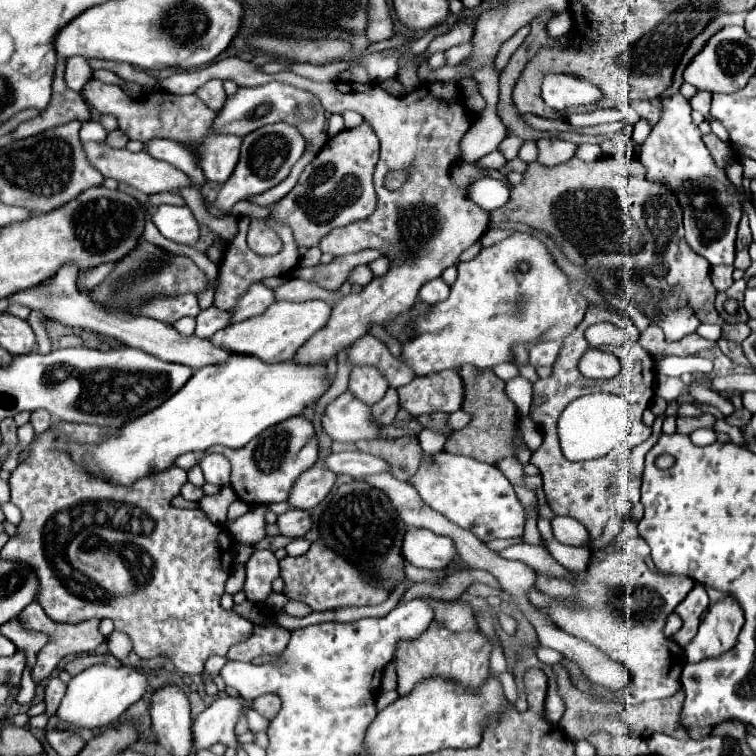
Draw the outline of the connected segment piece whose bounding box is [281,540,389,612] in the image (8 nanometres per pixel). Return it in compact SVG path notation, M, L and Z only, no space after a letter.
M321 540L313 542L311 548L301 556L285 556L281 560L281 578L285 580L283 594L289 600L299 600L311 606L315 612L337 610L345 606L367 606L367 604L381 604L389 598L389 592L369 582L357 566L349 566L345 558L333 554Z

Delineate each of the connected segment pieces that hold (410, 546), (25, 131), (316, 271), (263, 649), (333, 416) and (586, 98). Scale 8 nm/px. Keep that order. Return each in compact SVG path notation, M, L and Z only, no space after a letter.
M407 530L403 540L403 556L417 568L439 570L457 556L451 538L433 534L431 530Z
M59 58L57 70L55 70L55 80L53 80L53 96L51 96L49 106L45 110L41 110L41 114L37 118L19 124L11 132L13 140L29 138L33 134L49 130L51 126L59 126L59 124L65 124L71 120L85 122L89 118L89 108L87 108L83 96L79 92L73 92L71 88L67 88L63 72L65 72L65 60Z
M361 250L361 252L349 254L349 256L339 256L329 264L317 264L317 266L311 266L311 268L299 266L295 270L295 276L309 280L309 282L315 282L325 290L337 290L347 280L349 270L353 270L353 266L369 264L371 260L375 260L379 256L381 254L377 250Z
M255 626L253 638L233 646L227 658L239 662L253 662L257 656L281 654L287 642L289 642L289 630L281 626Z
M343 392L333 400L323 414L323 428L337 442L359 442L381 438L381 426L375 424L371 406L355 398L353 394Z
M549 74L543 82L543 100L555 110L567 110L573 106L589 106L603 98L603 92L589 82L581 82L571 74Z

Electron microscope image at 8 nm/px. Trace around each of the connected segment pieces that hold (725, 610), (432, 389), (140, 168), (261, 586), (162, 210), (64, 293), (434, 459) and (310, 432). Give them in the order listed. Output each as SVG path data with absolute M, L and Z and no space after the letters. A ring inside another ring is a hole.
M733 596L717 600L713 606L709 606L709 612L699 626L697 636L685 648L687 662L697 663L731 650L737 642L743 622L743 610Z
M457 370L417 376L399 388L401 408L413 416L431 412L455 412L463 404L463 380Z
M85 142L85 152L87 158L93 162L93 166L97 166L97 170L101 170L101 174L105 178L115 178L117 182L125 182L133 188L137 188L139 192L151 196L151 194L161 194L161 192L173 192L173 190L181 190L187 186L193 186L191 178L187 174L183 174L181 170L177 170L175 166L155 160L153 156L143 152L129 152L129 150L115 150L109 148L105 142Z
M255 550L245 564L247 580L243 592L251 602L265 602L271 594L271 582L279 576L279 560L271 550Z
M161 204L153 212L153 224L173 242L193 246L199 240L199 224L187 206Z
M63 266L51 282L39 284L39 286L27 288L27 290L19 290L19 292L9 296L9 302L27 306L31 310L37 310L45 318L53 318L53 320L57 320L57 322L61 322L65 326L89 328L89 330L99 332L103 336L117 338L117 340L125 342L127 346L141 348L141 350L145 350L145 352L149 352L153 356L159 356L161 360L183 364L183 366L189 366L193 370L197 370L201 366L207 366L207 364L225 362L229 352L213 346L211 340L177 334L177 330L173 330L169 324L163 324L163 322L147 318L147 316L129 316L127 312L121 312L121 310L105 310L103 306L97 306L95 302L91 302L87 292L83 292L83 294L77 292L75 276L77 276L77 268L75 266Z
M449 452L429 456L423 454L419 470L413 474L413 478L409 478L409 482L415 486L427 506L441 512L453 524L473 532L483 542L523 536L527 522L525 506L519 502L511 482L493 464L483 464Z
M297 416L277 426L271 426L269 430L261 432L257 438L253 438L247 446L239 450L215 446L211 448L211 452L219 452L231 462L231 468L233 468L231 476L235 480L233 490L237 498L249 506L259 506L259 504L273 504L273 502L287 500L293 482L299 478L301 472L305 472L317 460L317 448L315 452L311 452L313 442L315 442L313 424L305 416ZM303 448L309 448L309 450L303 452Z

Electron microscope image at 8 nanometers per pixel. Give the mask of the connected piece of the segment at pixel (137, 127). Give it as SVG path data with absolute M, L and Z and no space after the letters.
M91 78L83 88L83 96L97 112L113 114L117 120L121 120L121 130L129 140L139 140L145 144L151 138L169 138L197 150L197 164L201 166L205 178L211 182L223 184L235 170L243 140L233 134L215 132L213 120L217 118L217 112L207 108L205 102L201 102L195 94L175 96L167 90L155 90L153 94L145 94L139 100L133 100L119 86L103 84Z

